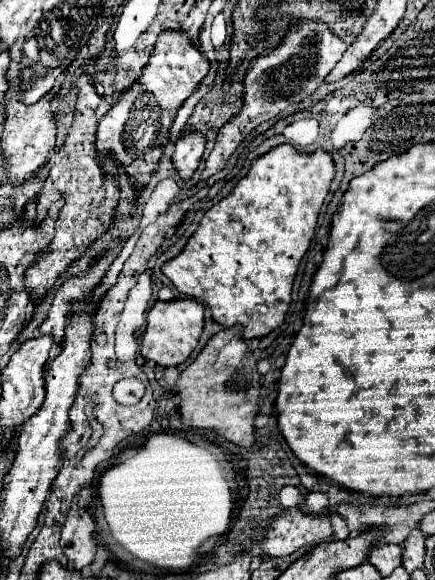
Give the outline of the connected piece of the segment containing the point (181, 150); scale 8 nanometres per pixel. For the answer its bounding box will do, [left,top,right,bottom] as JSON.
[173,129,205,179]

